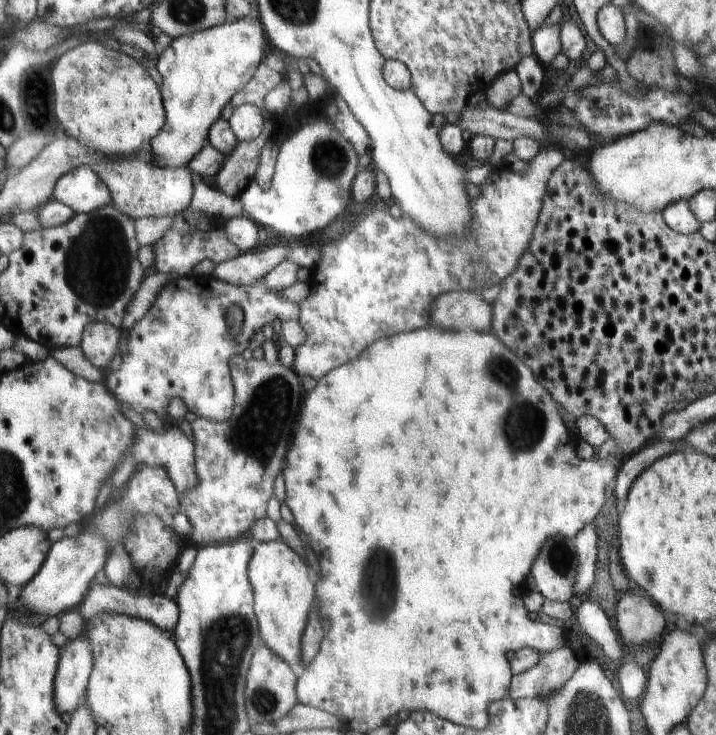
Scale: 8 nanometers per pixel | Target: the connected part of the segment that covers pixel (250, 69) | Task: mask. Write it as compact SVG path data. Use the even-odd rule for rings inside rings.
M258 18L228 20L220 26L176 38L154 62L164 78L161 89L167 106L167 126L149 146L154 163L165 169L190 166L210 143L211 128L222 116L223 109L254 76L254 68L263 61L266 38Z

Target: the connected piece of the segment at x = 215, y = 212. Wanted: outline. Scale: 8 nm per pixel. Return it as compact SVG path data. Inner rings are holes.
M192 172L192 174L194 174L194 186L196 186L195 200L191 206L192 212L224 220L246 216L240 197L226 196L222 191L208 186L205 178L198 173Z

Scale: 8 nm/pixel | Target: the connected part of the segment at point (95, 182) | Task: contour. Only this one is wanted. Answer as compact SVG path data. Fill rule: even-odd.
M82 165L59 180L54 198L82 214L113 203L114 195L98 172L92 167Z

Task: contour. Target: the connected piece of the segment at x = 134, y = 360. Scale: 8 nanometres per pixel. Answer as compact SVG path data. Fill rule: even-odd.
M213 275L182 276L168 282L160 291L156 304L149 310L149 313L130 329L123 363L118 369L110 368L110 372L106 372L105 382L122 403L141 415L153 411L162 420L168 418L171 402L176 397L180 397L187 402L189 410L198 417L223 423L231 418L235 408L235 387L230 367L232 358L249 348L251 338L266 324L272 324L274 320L283 323L298 319L299 306L283 295L281 296L280 291L271 291L264 283L264 279L257 280L250 286L236 286L230 283L218 284L218 280ZM242 296L250 296L250 308L246 302L242 302ZM234 304L243 318L243 326L238 330L240 336L236 338L232 338L226 328L226 321L228 321L226 310Z

